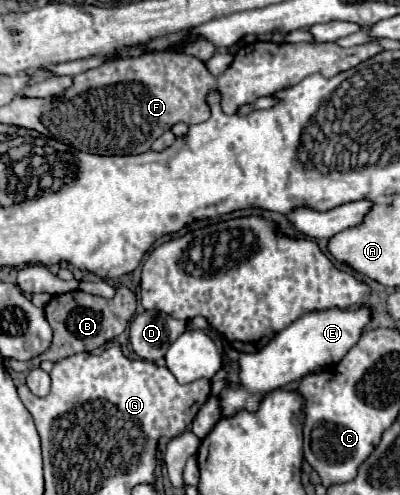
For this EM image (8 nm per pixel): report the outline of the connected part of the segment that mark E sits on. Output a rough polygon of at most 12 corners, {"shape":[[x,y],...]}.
{"shape":[[370,307],[306,313],[262,351],[240,353],[222,417],[342,361]]}

